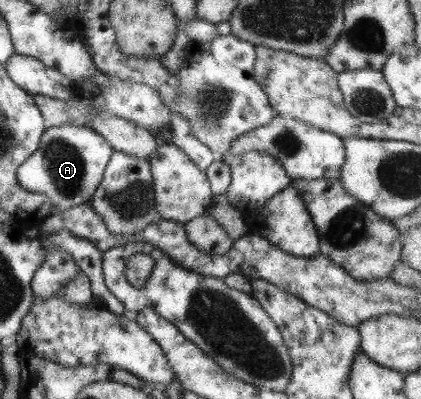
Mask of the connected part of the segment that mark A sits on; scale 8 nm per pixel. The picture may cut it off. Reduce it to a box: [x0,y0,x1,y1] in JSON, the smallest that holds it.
[18,124,114,212]

